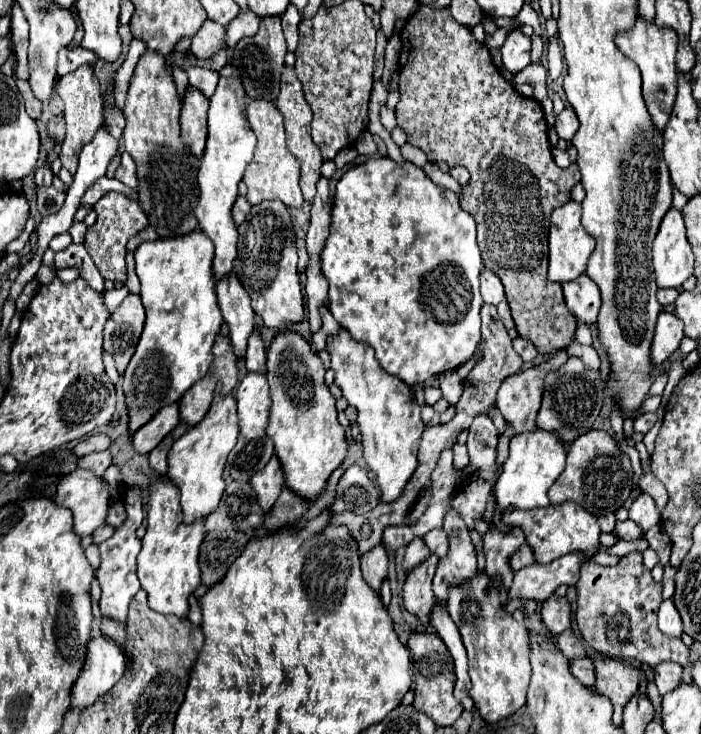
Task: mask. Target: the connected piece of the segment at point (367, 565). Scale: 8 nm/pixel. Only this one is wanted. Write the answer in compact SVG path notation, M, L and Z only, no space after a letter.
M383 544L371 548L367 554L361 556L361 570L363 570L365 582L373 590L379 592L379 586L381 586L383 578L387 576L387 552L385 552Z

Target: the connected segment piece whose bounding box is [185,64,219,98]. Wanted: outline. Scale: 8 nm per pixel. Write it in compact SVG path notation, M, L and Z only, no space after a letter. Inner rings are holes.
M193 64L189 66L187 70L187 76L189 76L189 84L199 88L207 98L215 92L215 86L217 86L217 80L219 80L219 74L209 70L209 68L203 68L199 64Z

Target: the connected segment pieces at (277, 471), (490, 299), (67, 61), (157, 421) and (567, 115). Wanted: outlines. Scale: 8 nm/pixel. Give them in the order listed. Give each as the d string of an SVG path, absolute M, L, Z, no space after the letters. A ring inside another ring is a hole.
M271 456L267 466L251 478L251 486L253 486L257 500L265 512L275 504L281 488L285 486L283 470L281 470L281 464L277 460L279 460L277 456Z
M491 270L481 272L481 296L487 304L495 304L495 306L505 300L503 284L501 284L499 276L493 274Z
M63 48L59 52L59 78L67 72L73 72L77 70L79 66L83 64L89 64L93 66L95 64L95 54L91 54L91 50L85 50L85 48Z
M177 402L159 410L159 414L155 414L155 418L151 418L151 422L141 426L133 434L135 450L141 454L149 454L179 424L179 420L181 420L181 416L179 416Z
M565 108L565 110L559 114L559 118L557 118L557 122L555 122L555 130L557 130L557 134L559 134L563 140L567 140L567 142L577 134L579 122L577 122L577 114L575 114L573 108Z

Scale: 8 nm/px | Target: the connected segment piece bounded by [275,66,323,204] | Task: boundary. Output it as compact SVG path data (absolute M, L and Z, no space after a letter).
M285 66L283 74L281 74L281 92L277 98L277 108L285 118L285 130L287 130L287 148L295 154L295 158L301 164L301 190L305 196L305 202L313 202L315 198L315 184L321 176L321 164L323 158L319 154L319 146L315 146L313 138L311 138L311 108L305 102L303 90L301 90L301 82L293 70L293 66Z

